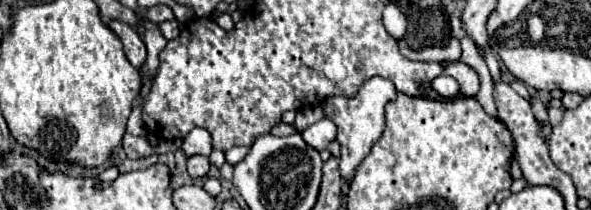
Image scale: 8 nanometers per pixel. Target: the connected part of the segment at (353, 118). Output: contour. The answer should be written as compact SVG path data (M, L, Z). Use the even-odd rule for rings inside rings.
M373 77L363 83L361 91L347 99L347 97L329 97L323 103L323 109L329 119L335 121L337 125L337 143L341 145L341 155L339 155L339 173L343 179L351 181L355 169L361 165L361 161L369 155L371 147L375 141L379 141L383 129L385 129L385 103L393 101L397 97L397 89L389 79Z

